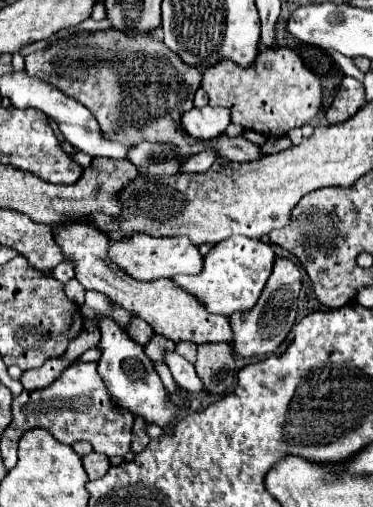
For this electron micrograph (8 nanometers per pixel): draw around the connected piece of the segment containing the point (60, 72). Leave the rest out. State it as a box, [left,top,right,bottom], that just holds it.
[26,29,262,161]

